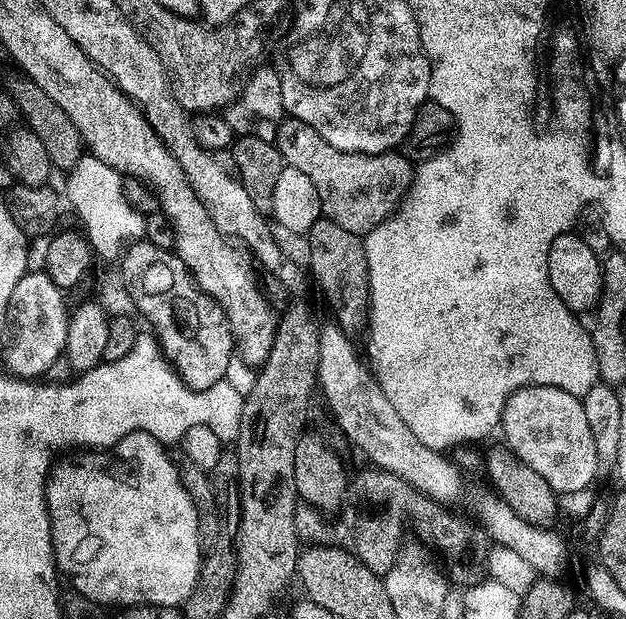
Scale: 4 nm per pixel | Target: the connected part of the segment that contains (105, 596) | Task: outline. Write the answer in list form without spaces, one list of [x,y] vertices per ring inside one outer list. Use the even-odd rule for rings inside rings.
[[[133,431],[132,434],[126,435],[120,443],[116,444],[115,452],[117,456],[114,457],[110,463],[100,463],[99,460],[93,459],[90,463],[61,463],[52,468],[50,479],[45,487],[46,502],[49,505],[49,526],[53,528],[53,551],[57,555],[61,555],[61,563],[71,573],[71,578],[77,579],[77,587],[81,587],[83,595],[93,595],[93,599],[101,599],[102,601],[108,601],[109,603],[139,603],[142,601],[152,602],[169,602],[177,603],[180,599],[185,599],[185,595],[189,595],[189,587],[195,586],[197,579],[197,554],[203,549],[203,543],[201,543],[200,531],[203,531],[203,520],[199,514],[198,504],[195,502],[192,495],[189,494],[189,488],[186,480],[181,480],[181,475],[177,472],[177,467],[173,464],[173,459],[168,455],[166,444],[162,443],[160,439],[157,439],[153,435],[148,435],[146,431]]]

